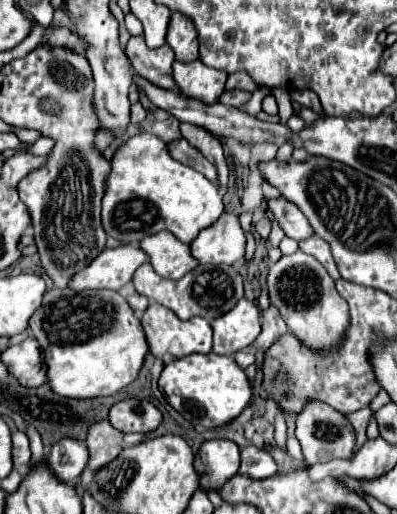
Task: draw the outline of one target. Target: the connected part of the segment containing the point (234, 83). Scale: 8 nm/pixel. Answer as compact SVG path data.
M236 72L236 74L230 74L230 76L228 76L226 88L244 88L244 90L254 92L256 84L252 82L252 78L248 78L248 74L244 74L244 72Z

